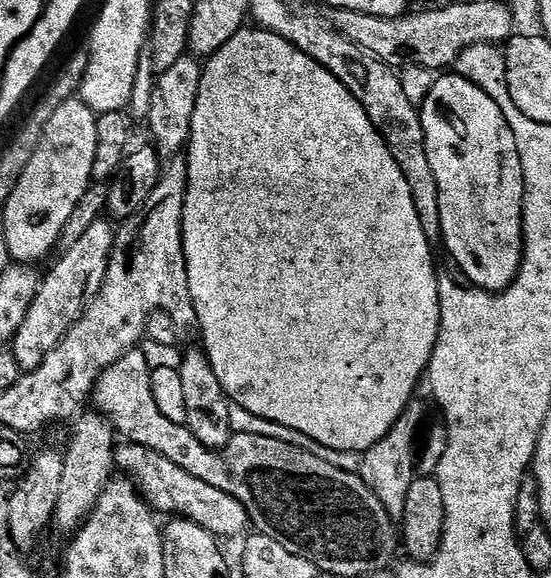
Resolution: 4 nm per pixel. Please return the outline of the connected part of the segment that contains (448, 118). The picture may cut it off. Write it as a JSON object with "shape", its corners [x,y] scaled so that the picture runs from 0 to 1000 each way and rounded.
{"shape":[[[797,147],[780,152],[780,166],[773,166],[768,183],[760,185],[762,213],[773,242],[773,270],[780,277],[780,292],[788,296],[788,313],[795,317],[795,367],[802,381],[802,426],[813,431],[828,460],[851,481],[858,497],[875,502],[906,505],[927,495],[940,478],[944,458],[951,448],[951,306],[947,304],[947,277],[940,270],[940,249],[933,249],[933,228],[926,228],[926,215],[918,201],[911,201],[911,187],[884,173],[871,176],[799,176]]]}

